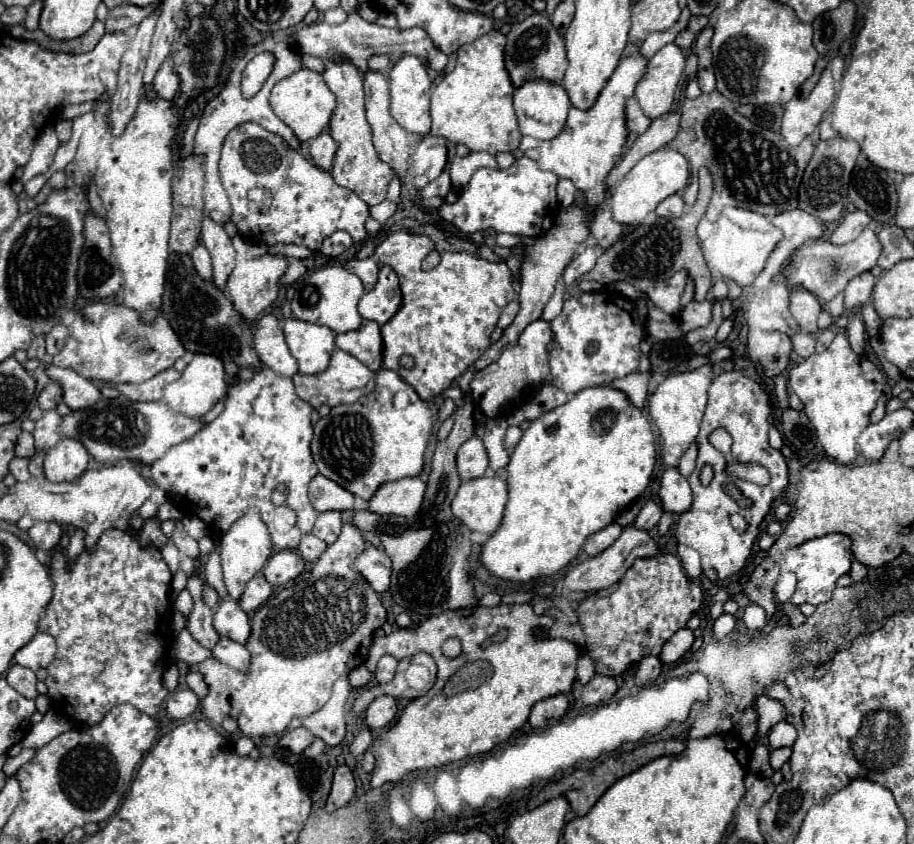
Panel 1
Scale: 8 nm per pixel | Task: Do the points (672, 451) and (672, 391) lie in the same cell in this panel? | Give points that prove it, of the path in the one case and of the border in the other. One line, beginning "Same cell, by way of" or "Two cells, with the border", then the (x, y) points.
Same cell, by way of (670, 449), (683, 410)

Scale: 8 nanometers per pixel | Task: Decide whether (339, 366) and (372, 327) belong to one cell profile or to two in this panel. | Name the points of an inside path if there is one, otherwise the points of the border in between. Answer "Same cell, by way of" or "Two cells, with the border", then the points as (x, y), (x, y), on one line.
Two cells, with the border (336, 349), (344, 350), (351, 354), (351, 356), (355, 356), (359, 362), (362, 362), (369, 370), (376, 373)

